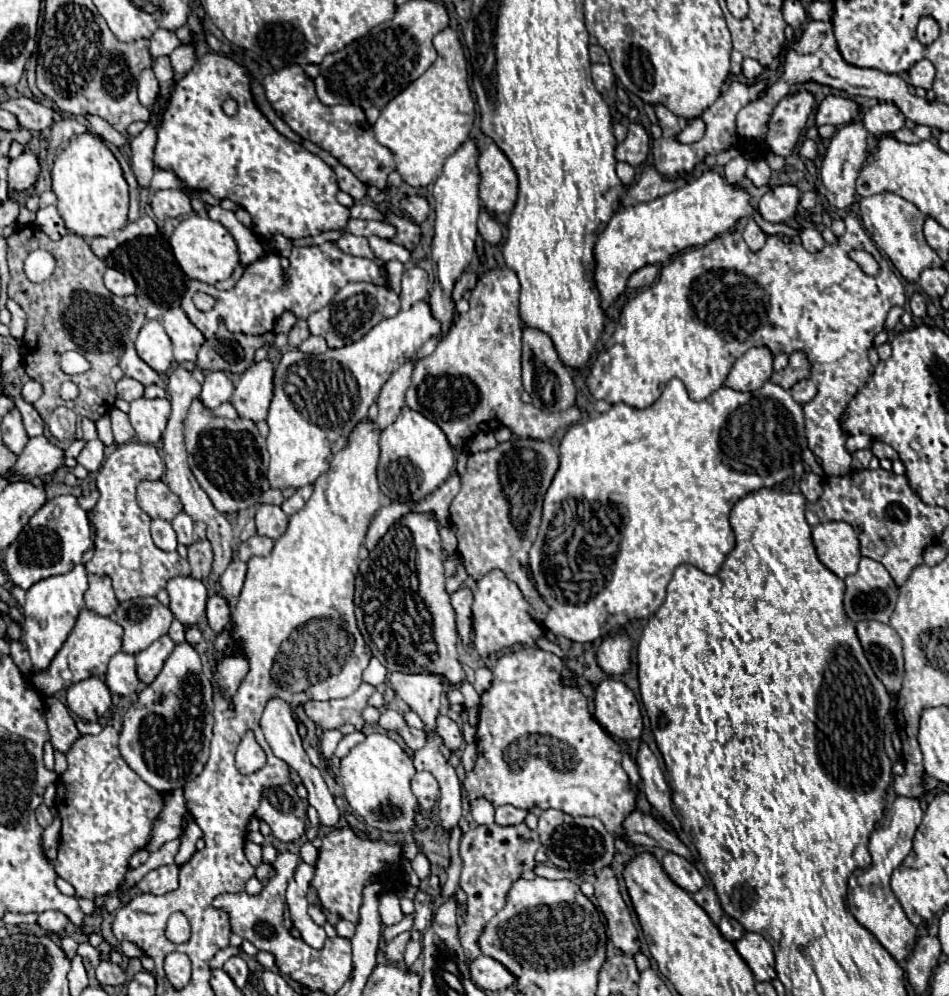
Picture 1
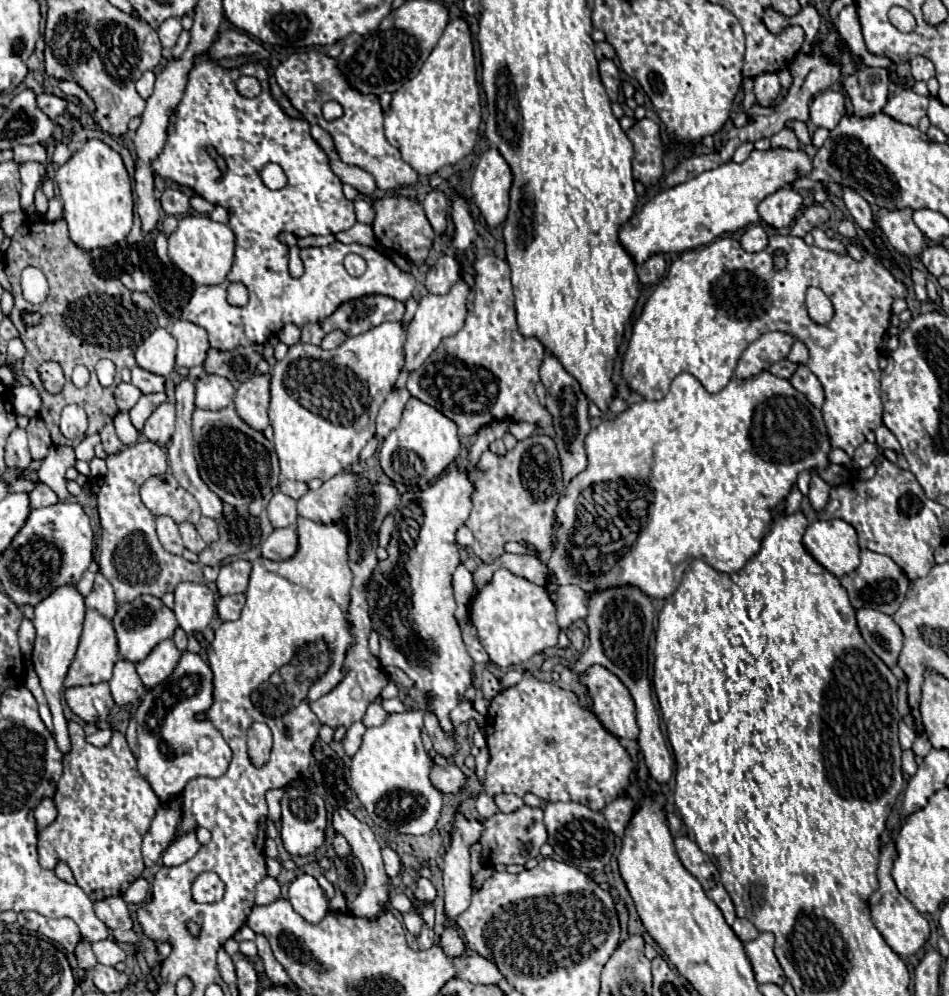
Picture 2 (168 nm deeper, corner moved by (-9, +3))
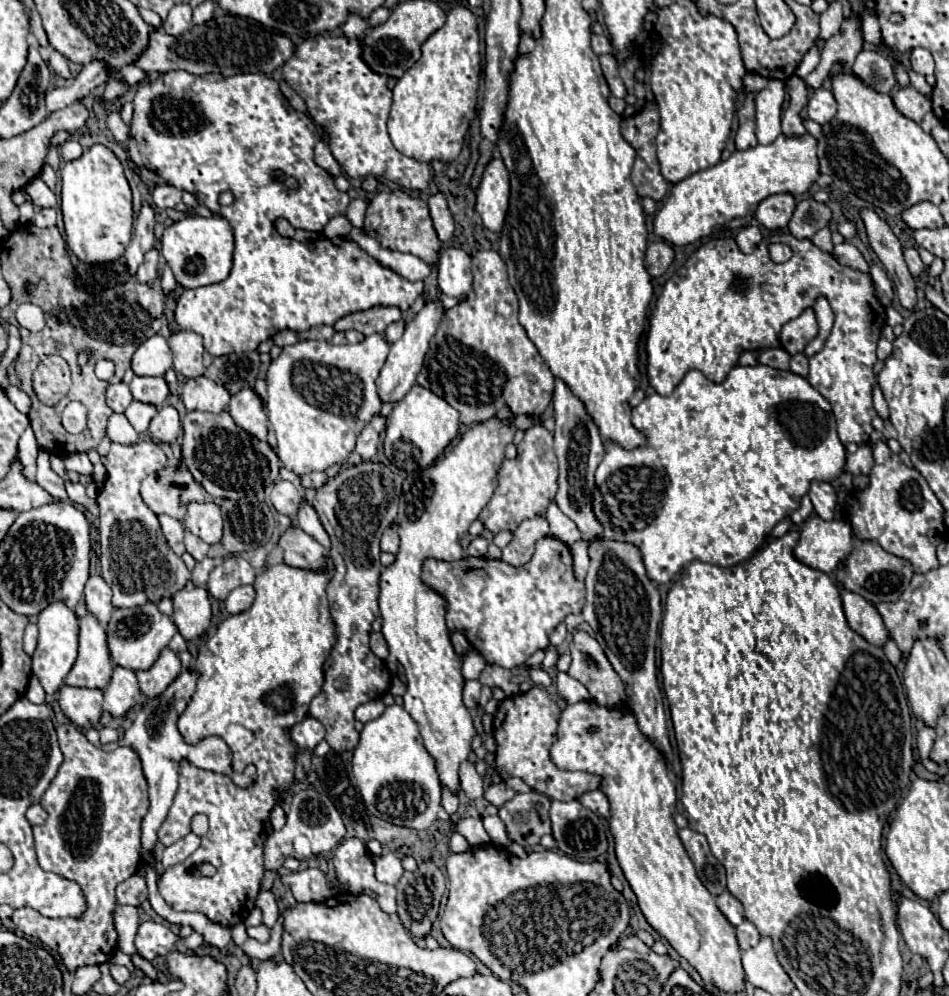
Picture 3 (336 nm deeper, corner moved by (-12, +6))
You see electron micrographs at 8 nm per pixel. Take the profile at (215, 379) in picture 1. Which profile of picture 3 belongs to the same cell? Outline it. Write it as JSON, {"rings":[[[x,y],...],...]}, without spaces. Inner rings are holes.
{"rings":[[[201,375],[199,379],[189,379],[183,387],[183,403],[187,411],[201,409],[201,411],[219,413],[227,409],[229,397],[231,393],[221,383],[215,383],[205,375]]]}

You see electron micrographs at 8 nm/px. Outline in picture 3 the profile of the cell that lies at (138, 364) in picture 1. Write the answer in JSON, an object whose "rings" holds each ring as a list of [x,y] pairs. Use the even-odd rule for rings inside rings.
{"rings":[[[135,375],[129,387],[131,387],[133,399],[143,401],[143,403],[153,403],[157,407],[161,407],[169,395],[169,387],[167,387],[167,381],[163,377],[139,377],[139,375]]]}

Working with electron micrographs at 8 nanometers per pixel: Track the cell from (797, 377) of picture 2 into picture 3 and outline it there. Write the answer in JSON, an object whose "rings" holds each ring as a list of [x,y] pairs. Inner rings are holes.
{"rings":[[[797,353],[791,357],[791,371],[795,375],[801,375],[801,377],[809,375],[809,363],[807,363],[807,357],[803,353]]]}

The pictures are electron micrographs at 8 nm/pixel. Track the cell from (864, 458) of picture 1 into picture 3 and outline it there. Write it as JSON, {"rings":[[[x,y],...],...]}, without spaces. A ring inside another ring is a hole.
{"rings":[[[861,443],[859,449],[851,455],[847,455],[847,465],[845,469],[853,475],[867,475],[873,467],[873,451],[871,451],[871,445],[869,443]]]}

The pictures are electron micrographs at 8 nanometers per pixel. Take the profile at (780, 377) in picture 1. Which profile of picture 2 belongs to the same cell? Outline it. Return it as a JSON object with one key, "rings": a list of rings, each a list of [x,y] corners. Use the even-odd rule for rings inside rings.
{"rings":[[[780,360],[780,362],[772,364],[768,370],[770,370],[774,376],[778,376],[778,378],[786,378],[786,380],[788,380],[788,378],[794,374],[796,364],[790,362],[790,360]]]}

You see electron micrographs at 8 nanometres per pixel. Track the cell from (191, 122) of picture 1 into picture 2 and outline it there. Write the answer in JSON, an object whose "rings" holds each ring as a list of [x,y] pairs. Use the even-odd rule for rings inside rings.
{"rings":[[[204,58],[196,60],[192,70],[188,72],[188,84],[184,90],[182,100],[178,102],[174,114],[170,116],[170,132],[164,144],[164,150],[152,160],[152,170],[158,176],[170,178],[180,186],[192,188],[198,196],[212,202],[214,206],[222,206],[230,212],[230,228],[236,234],[236,254],[234,254],[234,266],[226,278],[224,284],[218,286],[198,286],[182,310],[182,318],[202,326],[208,332],[210,348],[216,350],[234,350],[238,346],[250,346],[250,344],[264,344],[272,336],[276,336],[284,324],[296,324],[302,328],[310,322],[324,322],[340,304],[348,300],[356,300],[362,296],[372,294],[384,294],[394,300],[406,302],[408,296],[412,296],[414,290],[414,276],[404,274],[388,256],[370,246],[360,244],[342,244],[332,242],[328,246],[308,247],[300,250],[300,258],[304,262],[304,274],[300,280],[294,280],[288,274],[288,246],[278,240],[278,234],[282,230],[292,232],[294,236],[312,236],[312,234],[328,234],[328,232],[340,232],[348,226],[356,224],[354,204],[342,194],[342,182],[332,174],[328,166],[328,158],[324,150],[314,142],[314,138],[308,132],[306,120],[296,120],[284,114],[280,104],[272,98],[270,86],[268,86],[268,74],[260,64],[252,66],[240,66],[240,70],[220,70],[220,66],[212,66],[212,62],[204,62]],[[240,76],[254,76],[262,84],[262,92],[256,98],[244,98],[236,90],[236,80]],[[208,148],[214,148],[218,156],[226,162],[226,172],[222,172],[214,158],[208,154]],[[276,162],[282,166],[284,174],[288,176],[288,184],[282,190],[270,190],[260,180],[260,170],[264,164]],[[346,254],[360,254],[368,268],[360,278],[354,278],[346,274],[342,260]],[[230,282],[242,282],[248,288],[248,304],[246,306],[230,306],[226,304],[226,288]]]}

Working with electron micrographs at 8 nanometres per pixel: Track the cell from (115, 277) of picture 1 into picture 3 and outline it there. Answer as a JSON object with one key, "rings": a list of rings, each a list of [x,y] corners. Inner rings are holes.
{"rings":[[[151,249],[147,255],[145,255],[145,261],[143,265],[137,269],[135,273],[135,279],[139,283],[147,283],[147,285],[153,285],[155,279],[157,279],[157,251]]]}

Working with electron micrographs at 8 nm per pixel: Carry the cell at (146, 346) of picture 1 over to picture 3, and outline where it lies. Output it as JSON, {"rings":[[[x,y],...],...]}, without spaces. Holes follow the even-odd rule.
{"rings":[[[159,333],[149,337],[143,345],[139,345],[131,361],[131,369],[135,371],[135,375],[159,377],[159,375],[165,375],[167,369],[171,367],[173,367],[171,347],[167,339]]]}

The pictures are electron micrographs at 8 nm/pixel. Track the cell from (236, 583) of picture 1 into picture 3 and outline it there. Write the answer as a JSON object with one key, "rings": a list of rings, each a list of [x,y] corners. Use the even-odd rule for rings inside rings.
{"rings":[[[227,557],[219,567],[215,567],[209,575],[209,593],[215,599],[225,599],[235,587],[243,583],[251,585],[255,581],[255,569],[243,557]]]}

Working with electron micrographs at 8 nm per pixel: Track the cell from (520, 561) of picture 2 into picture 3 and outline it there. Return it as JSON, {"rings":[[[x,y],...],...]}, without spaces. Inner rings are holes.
{"rings":[[[543,517],[523,521],[517,527],[517,531],[513,533],[515,535],[513,541],[503,549],[503,561],[513,567],[521,567],[521,565],[529,563],[535,543],[547,535],[547,529],[549,529],[549,525]]]}

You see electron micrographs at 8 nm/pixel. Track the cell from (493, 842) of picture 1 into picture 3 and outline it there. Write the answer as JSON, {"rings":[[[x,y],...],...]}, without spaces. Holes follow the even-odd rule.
{"rings":[[[517,793],[499,809],[499,817],[507,827],[507,837],[523,847],[539,845],[539,839],[551,833],[549,805],[551,801],[543,793]]]}

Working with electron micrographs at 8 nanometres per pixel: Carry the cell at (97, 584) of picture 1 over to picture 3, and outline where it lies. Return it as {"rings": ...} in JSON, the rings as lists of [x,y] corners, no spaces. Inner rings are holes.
{"rings":[[[91,575],[85,585],[85,603],[89,613],[93,613],[101,625],[105,627],[115,611],[111,605],[111,587],[105,583],[101,575]]]}

